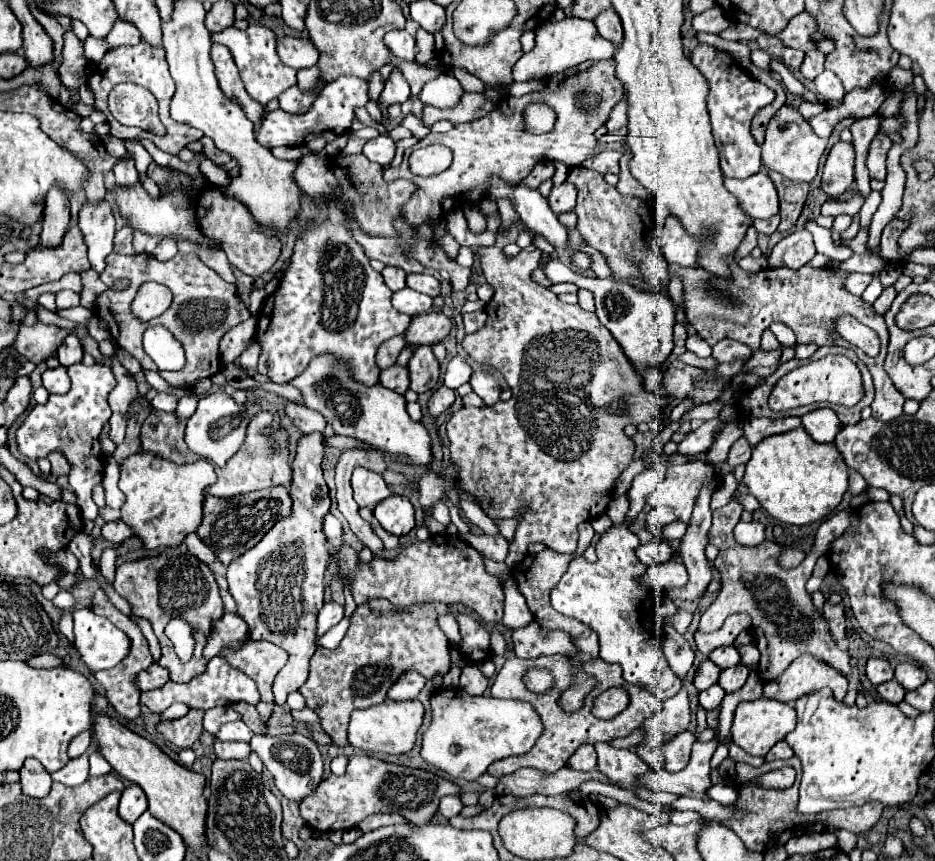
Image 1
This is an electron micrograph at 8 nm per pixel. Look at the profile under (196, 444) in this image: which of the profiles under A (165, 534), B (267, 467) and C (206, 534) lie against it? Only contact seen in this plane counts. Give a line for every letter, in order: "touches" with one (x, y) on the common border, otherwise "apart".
A: touches (208, 461)
B: touches (238, 448)
C: apart

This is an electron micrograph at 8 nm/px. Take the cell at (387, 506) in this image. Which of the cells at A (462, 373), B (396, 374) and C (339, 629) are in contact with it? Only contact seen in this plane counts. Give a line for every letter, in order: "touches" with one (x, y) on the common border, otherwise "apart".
A: apart
B: apart
C: apart

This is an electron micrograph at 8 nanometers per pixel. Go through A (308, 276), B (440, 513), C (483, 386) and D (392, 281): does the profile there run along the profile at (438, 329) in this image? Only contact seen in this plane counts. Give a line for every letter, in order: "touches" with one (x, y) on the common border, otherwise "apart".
A: touches (407, 325)
B: apart
C: apart
D: apart

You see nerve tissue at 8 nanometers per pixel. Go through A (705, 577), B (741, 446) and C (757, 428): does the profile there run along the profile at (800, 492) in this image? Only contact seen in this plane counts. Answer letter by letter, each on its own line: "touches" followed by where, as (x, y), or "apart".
A: apart
B: touches (750, 456)
C: touches (780, 433)

